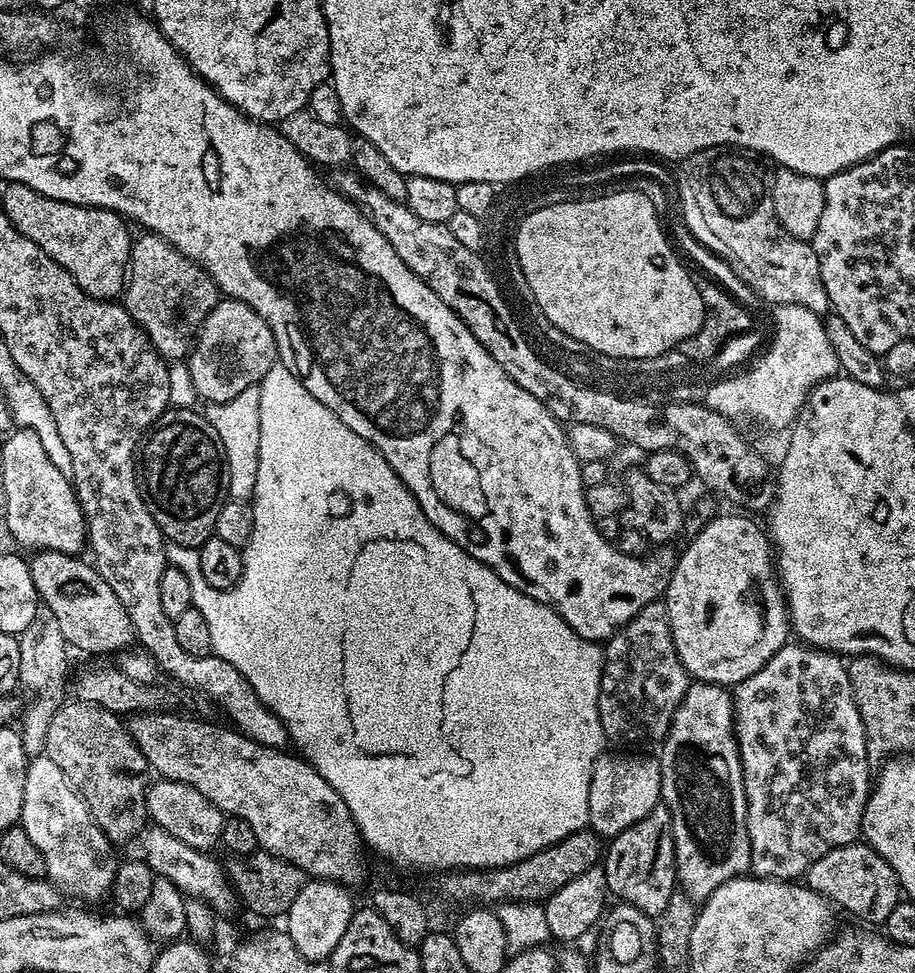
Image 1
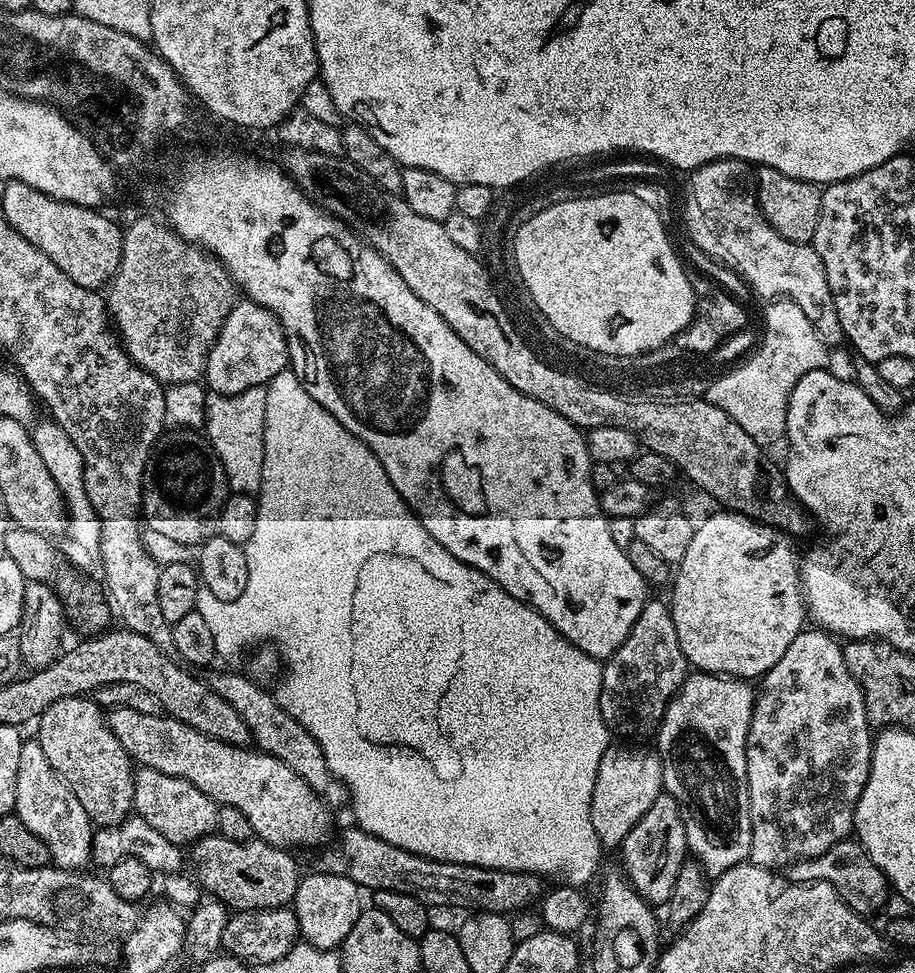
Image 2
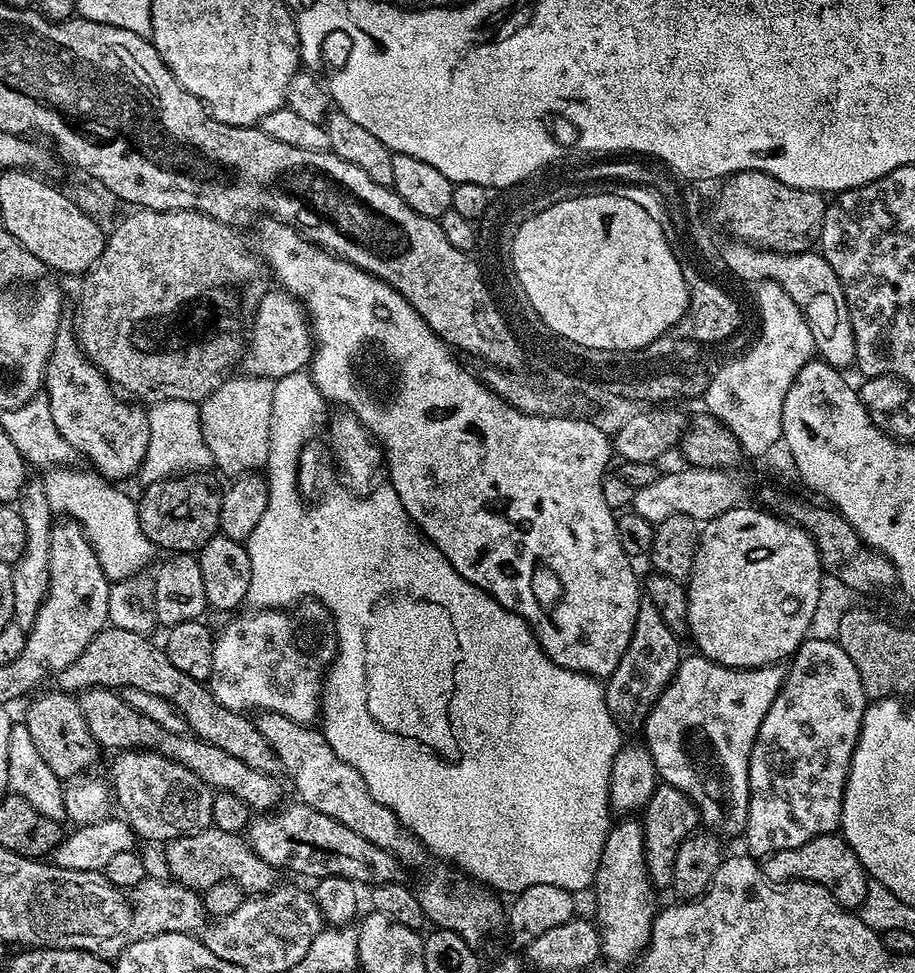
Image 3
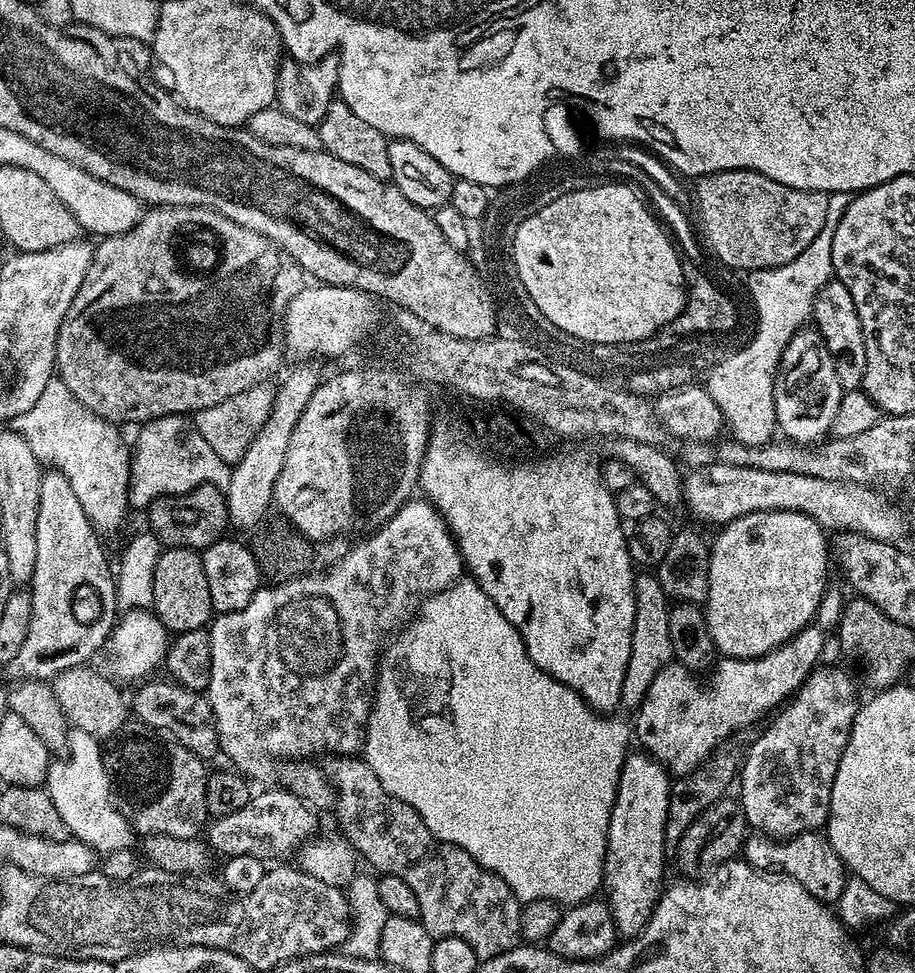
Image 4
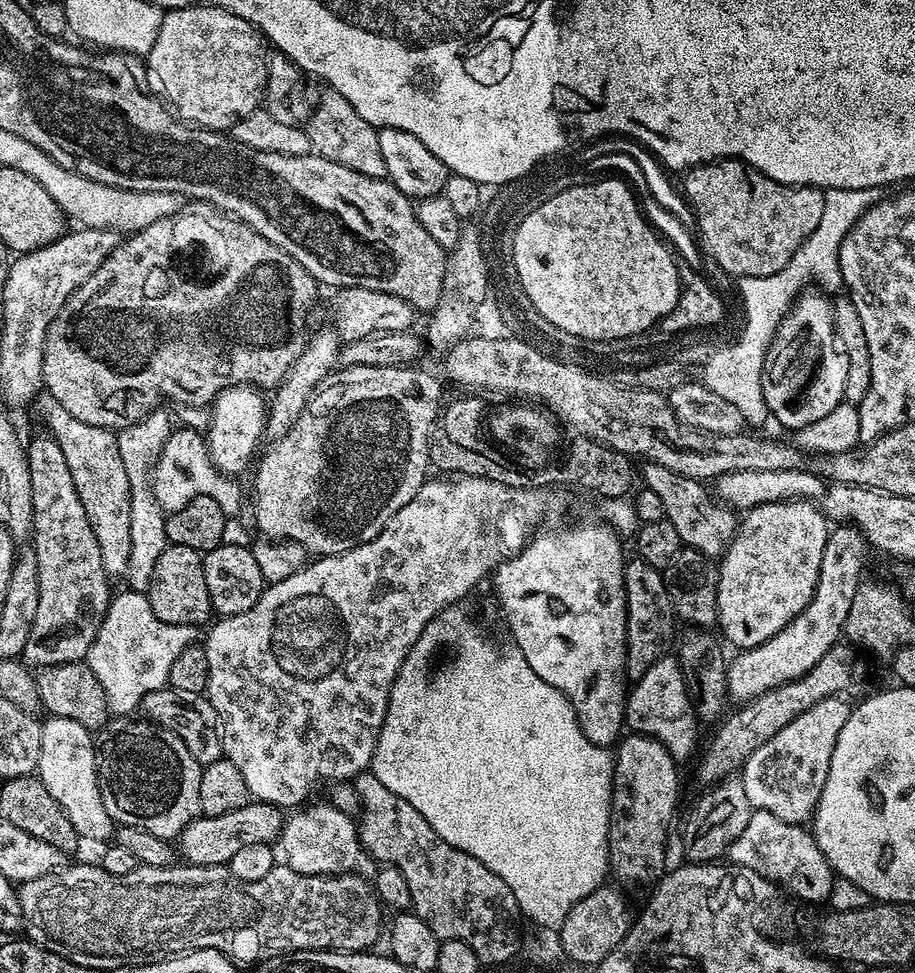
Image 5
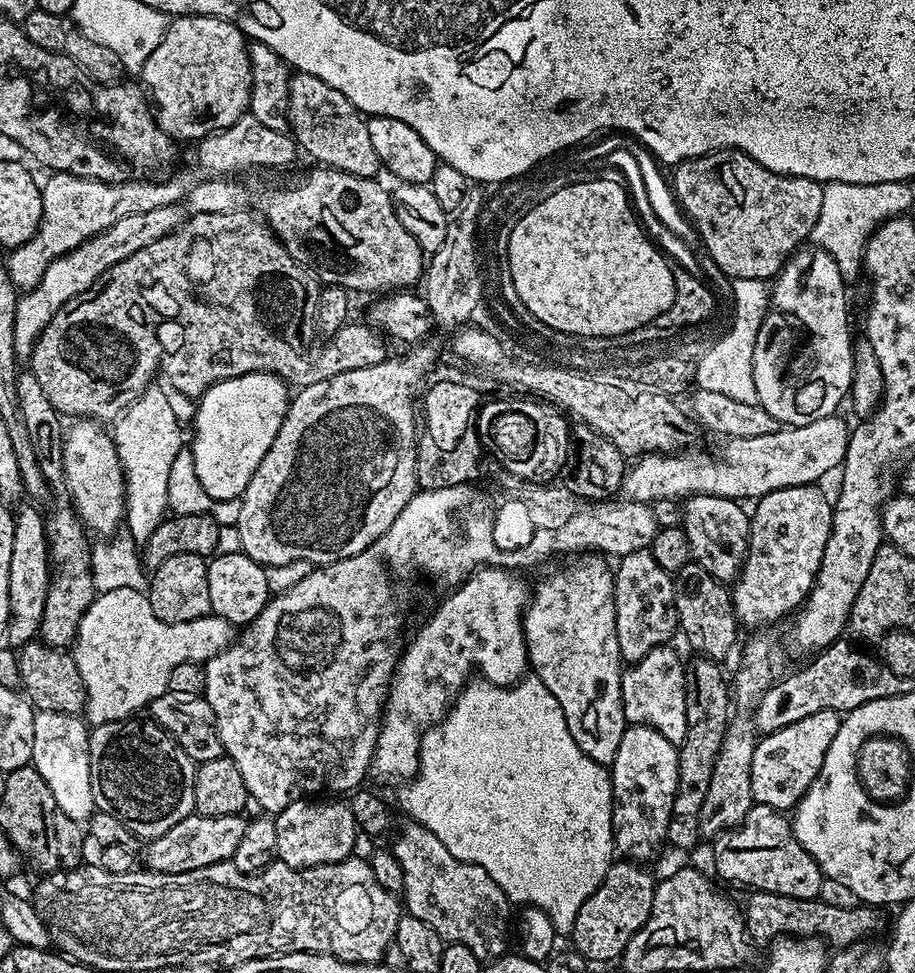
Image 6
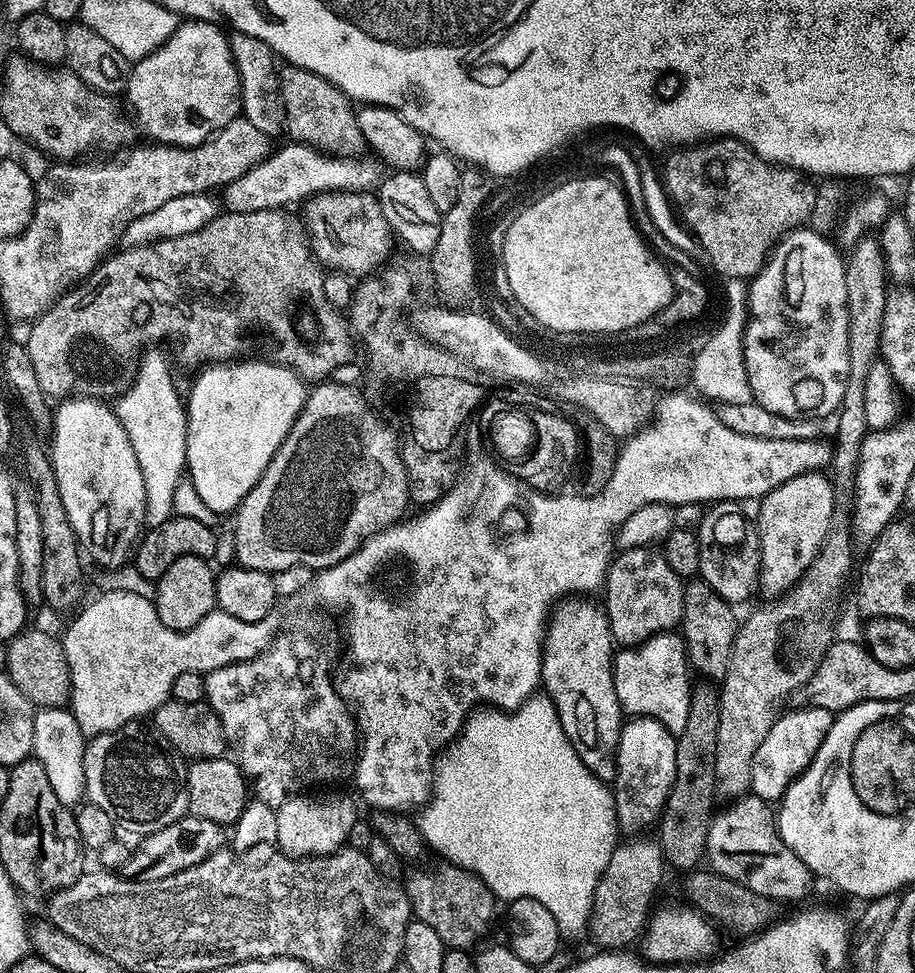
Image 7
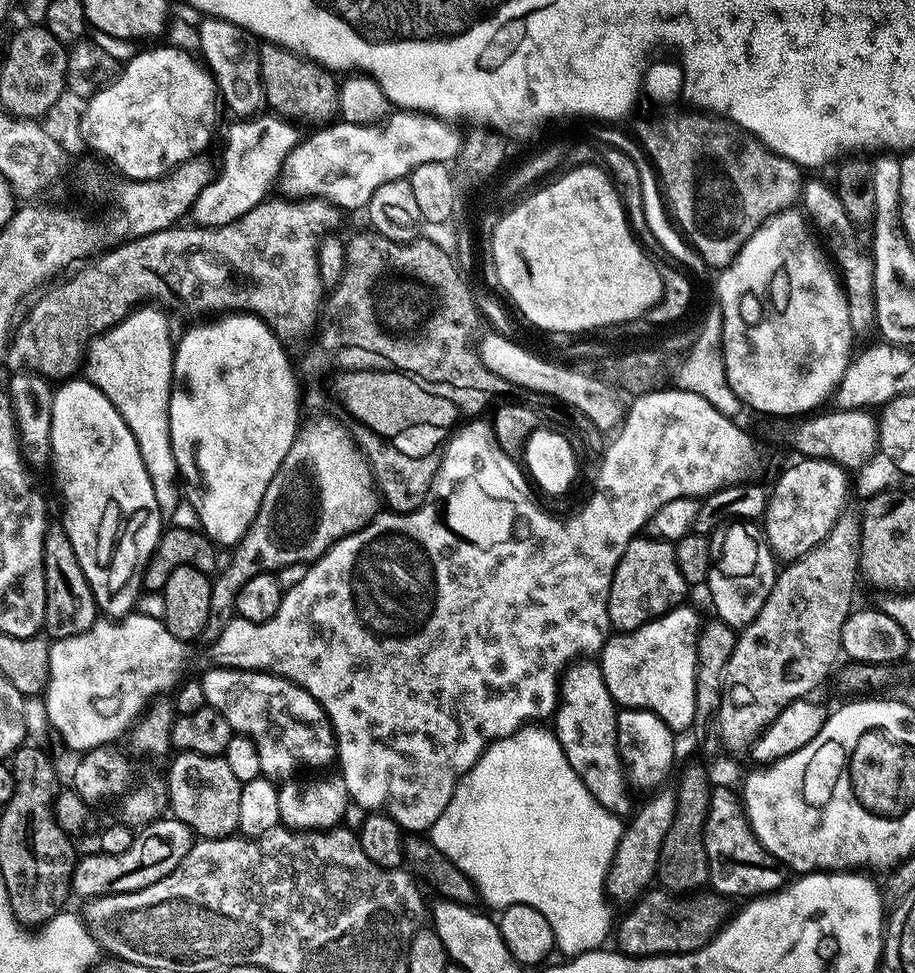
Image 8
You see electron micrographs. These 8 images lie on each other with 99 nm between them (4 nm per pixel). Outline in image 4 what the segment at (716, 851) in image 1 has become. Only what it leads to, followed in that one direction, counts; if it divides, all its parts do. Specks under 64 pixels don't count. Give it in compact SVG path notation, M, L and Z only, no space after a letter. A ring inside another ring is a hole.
M825 591L815 621L796 636L773 652L751 660L721 659L711 669L705 684L699 675L686 671L681 664L666 665L634 712L634 736L640 739L644 747L641 749L659 760L673 777L679 778L701 767L719 744L735 737L732 736L735 732L750 727L759 716L775 713L821 663L824 628L835 629L839 625L846 600L832 591Z

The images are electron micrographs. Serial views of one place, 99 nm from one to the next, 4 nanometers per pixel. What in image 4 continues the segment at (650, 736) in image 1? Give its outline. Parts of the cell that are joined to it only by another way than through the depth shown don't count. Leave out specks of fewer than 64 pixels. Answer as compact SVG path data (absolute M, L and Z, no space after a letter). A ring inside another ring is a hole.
M641 571L634 579L634 630L630 638L630 662L626 662L626 678L622 678L621 709L639 708L654 678L662 674L666 665L673 663L669 607L670 598L662 590L662 582L658 582L658 578L651 571Z

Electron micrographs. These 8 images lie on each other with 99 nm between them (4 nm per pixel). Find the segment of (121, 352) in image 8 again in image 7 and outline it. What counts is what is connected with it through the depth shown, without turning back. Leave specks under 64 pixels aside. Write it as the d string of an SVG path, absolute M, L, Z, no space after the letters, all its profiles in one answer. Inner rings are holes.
M149 347L139 357L140 365L136 368L136 377L133 378L132 385L124 393L121 391L115 397L116 404L114 403L116 416L126 430L126 438L130 438L134 446L134 458L138 458L138 466L142 470L142 482L146 486L144 519L152 526L166 522L174 515L175 491L182 483L188 463L186 404L181 393L180 396L176 393L176 384L172 381L172 368L168 365L167 358L156 348L159 347Z

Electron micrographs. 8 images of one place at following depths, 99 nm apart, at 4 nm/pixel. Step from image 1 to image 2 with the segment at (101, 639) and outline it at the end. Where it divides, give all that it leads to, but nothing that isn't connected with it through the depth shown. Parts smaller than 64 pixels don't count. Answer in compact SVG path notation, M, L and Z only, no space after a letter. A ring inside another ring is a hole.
M12 526L9 529L4 536L3 555L12 560L14 566L18 566L18 570L22 570L25 581L49 584L64 603L71 623L73 620L84 634L99 634L113 623L111 620L114 620L114 612L105 593L95 592L90 585L83 584L79 574L64 561L63 554L52 545L53 541L49 537L25 528Z

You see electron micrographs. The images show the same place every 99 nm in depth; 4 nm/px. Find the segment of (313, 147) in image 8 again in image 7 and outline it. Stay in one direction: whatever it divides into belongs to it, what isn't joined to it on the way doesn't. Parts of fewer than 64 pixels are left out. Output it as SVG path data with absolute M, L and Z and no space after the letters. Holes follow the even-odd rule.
M287 143L286 147L273 151L262 163L225 187L222 194L226 198L225 207L236 213L282 210L321 192L369 191L377 183L379 163L373 157L362 157L323 153L307 144Z

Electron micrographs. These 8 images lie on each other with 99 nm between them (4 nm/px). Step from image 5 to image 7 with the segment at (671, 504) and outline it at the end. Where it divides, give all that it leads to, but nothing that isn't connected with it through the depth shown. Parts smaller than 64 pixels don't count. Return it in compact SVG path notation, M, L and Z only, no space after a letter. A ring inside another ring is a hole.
M720 502L709 507L700 523L700 575L719 596L733 606L751 598L760 588L760 533L751 519L736 512L737 505Z

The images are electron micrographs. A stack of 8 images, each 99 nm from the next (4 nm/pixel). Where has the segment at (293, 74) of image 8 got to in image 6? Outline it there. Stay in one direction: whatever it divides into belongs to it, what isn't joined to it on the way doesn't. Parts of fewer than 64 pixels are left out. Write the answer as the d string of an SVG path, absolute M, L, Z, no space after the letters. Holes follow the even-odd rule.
M296 72L290 82L288 126L299 151L316 159L317 165L337 168L339 172L369 178L381 171L378 153L370 142L368 120L361 109L354 107L342 90L334 90L332 84L314 78L314 74Z

